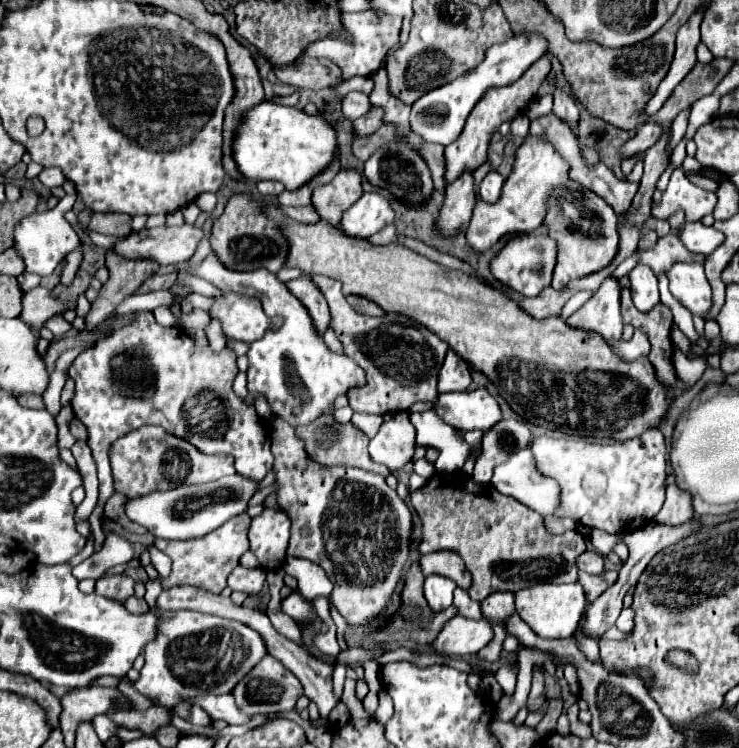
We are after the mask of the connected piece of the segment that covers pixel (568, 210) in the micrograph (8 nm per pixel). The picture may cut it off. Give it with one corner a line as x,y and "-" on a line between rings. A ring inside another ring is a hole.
569,183
567,187
563,189
557,189
553,195
551,195
551,201
549,201
549,213
547,213
547,229
549,233
559,241
559,261
557,261
557,267
555,267
555,273
553,273
553,289
563,289
569,281
573,279
583,279
587,275
593,275
605,267
611,265
611,261
615,259
617,251
619,251
619,233
617,233
617,215
613,213
613,209
599,197
595,197
595,193
587,191
587,189
581,189
581,185
577,183
-
585,195
591,195
591,207
585,207
583,205
583,197

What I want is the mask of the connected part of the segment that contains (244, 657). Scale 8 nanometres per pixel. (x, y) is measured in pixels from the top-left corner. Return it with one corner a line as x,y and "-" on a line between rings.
149,581
145,587
145,601
159,617
159,629
157,637
149,641
143,651
145,665
135,687
153,703
173,707
179,703
179,695
199,697
199,693
231,693
235,681
245,677
247,669
267,655
263,639
253,629
247,629
247,625
195,611
161,611
157,607
161,581

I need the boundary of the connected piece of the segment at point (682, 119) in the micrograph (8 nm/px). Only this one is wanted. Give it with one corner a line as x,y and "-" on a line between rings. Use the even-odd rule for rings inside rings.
687,107
687,109
673,121
673,125
671,125
671,131
673,131
673,133
671,133
671,143
673,143
673,145
677,145
677,143
683,139
683,135
685,135
689,113
691,113
691,107

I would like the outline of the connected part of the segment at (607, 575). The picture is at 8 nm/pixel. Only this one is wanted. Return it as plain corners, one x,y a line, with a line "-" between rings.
603,571
601,575
587,575
587,573
579,573
579,583
585,589
587,601
595,601
607,587
611,587
617,581
617,571

